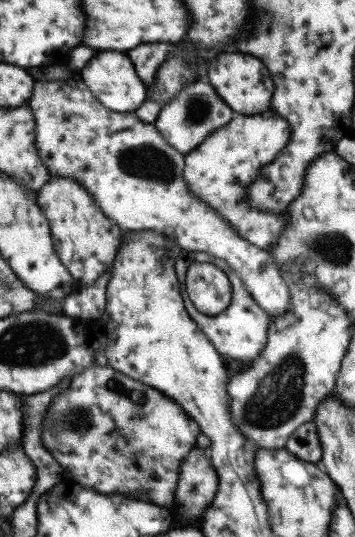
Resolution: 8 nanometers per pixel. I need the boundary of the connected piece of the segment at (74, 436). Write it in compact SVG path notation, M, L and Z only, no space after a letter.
M93 366L71 381L71 387L52 398L43 423L43 446L59 460L68 478L101 494L126 494L173 509L181 477L181 462L197 446L201 425L181 403L154 386L137 381L111 366Z

